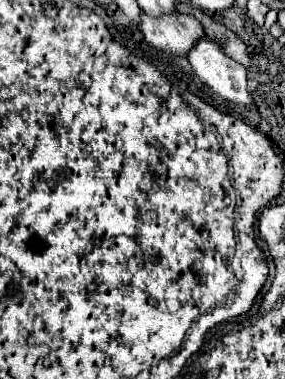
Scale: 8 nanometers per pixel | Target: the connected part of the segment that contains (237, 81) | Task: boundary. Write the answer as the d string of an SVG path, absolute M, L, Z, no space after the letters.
M201 36L187 54L187 60L201 82L213 88L221 98L241 106L253 104L247 92L247 70L223 52L223 42L211 36Z

